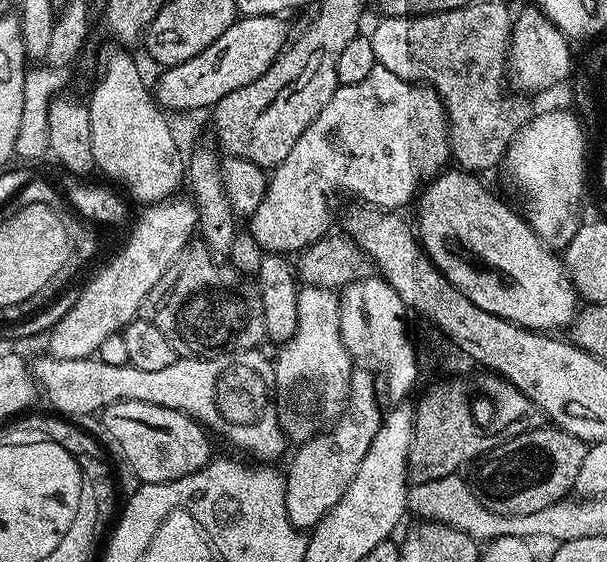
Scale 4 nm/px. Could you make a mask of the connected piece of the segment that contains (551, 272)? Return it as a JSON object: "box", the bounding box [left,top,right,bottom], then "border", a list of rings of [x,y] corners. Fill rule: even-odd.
{"box":[416,168,578,332],"border":[[[459,168],[451,169],[437,173],[431,179],[433,182],[425,190],[423,187],[418,194],[418,202],[420,198],[420,211],[416,214],[417,220],[420,221],[418,241],[430,261],[439,268],[441,274],[447,276],[450,284],[454,284],[459,289],[469,289],[468,299],[478,304],[478,308],[505,318],[508,322],[514,322],[525,330],[546,332],[550,330],[550,326],[569,323],[577,313],[578,298],[566,281],[566,271],[561,259],[541,242],[513,207],[512,211],[502,199],[495,198],[476,179],[479,177],[475,173]],[[520,242],[528,246],[524,250],[525,259],[516,251]]]}

